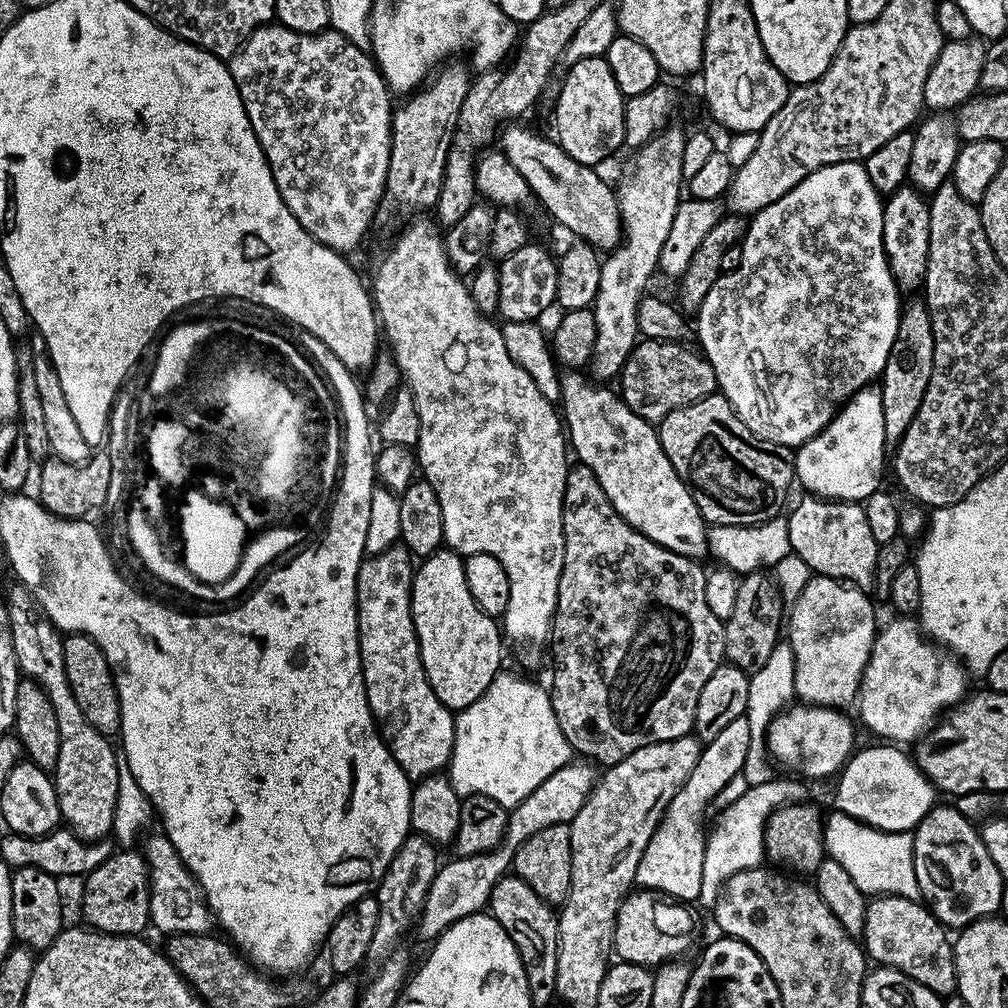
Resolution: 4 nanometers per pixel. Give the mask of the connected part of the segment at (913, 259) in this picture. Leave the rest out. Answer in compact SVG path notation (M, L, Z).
M905 186L894 190L884 200L882 214L882 242L888 265L897 289L907 294L921 287L930 258L930 206L929 197L918 189Z

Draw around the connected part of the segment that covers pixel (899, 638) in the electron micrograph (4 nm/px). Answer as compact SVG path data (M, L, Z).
M896 618L876 633L876 641L870 650L866 670L860 679L860 720L884 742L895 742L900 746L919 741L920 737L943 717L948 709L964 699L969 691L969 673L951 652L928 639L920 630L919 623L912 618Z

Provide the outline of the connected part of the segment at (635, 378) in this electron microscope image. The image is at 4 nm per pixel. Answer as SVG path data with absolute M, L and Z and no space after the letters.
M641 339L618 377L618 395L634 414L659 422L674 410L698 402L717 391L716 375L704 353L675 340Z

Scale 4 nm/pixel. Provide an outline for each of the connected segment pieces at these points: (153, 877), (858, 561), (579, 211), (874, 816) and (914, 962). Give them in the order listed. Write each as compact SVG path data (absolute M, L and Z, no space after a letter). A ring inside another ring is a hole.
M163 834L152 836L142 847L142 855L148 864L148 893L150 894L151 927L168 936L178 934L211 933L214 917L208 908L208 900L191 870L184 865L184 859L174 850L170 838Z
M811 494L787 513L791 551L817 576L845 581L861 590L873 587L877 545L866 523L863 503L825 500Z
M512 122L499 133L498 144L504 156L510 158L514 170L526 178L529 193L533 197L540 199L540 204L557 220L560 224L565 224L572 232L577 232L577 237L583 238L597 250L611 250L617 248L624 234L624 224L620 220L620 211L613 185L608 185L599 176L595 167L574 162L566 150L562 150L555 139L543 140L536 132L531 132L528 128L523 128L520 122Z
M877 744L878 746L870 746L862 751L860 749L855 751L852 756L849 757L848 762L844 765L839 773L838 786L836 788L836 794L834 796L833 804L835 809L839 812L844 812L850 817L854 817L855 820L862 821L864 824L870 825L872 828L882 829L884 832L910 832L915 829L917 825L920 824L922 818L925 817L926 813L930 811L932 807L935 807L937 803L936 796L938 797L937 789L935 789L932 783L929 782L924 776L924 772L921 771L919 767L915 764L915 761L908 755L908 757L903 753L905 752L901 747L894 744Z
M873 896L867 901L862 947L869 961L893 968L926 986L941 998L957 991L954 944L943 924L919 899Z

